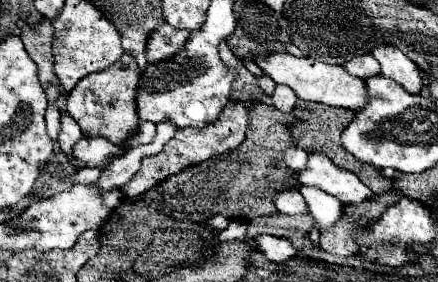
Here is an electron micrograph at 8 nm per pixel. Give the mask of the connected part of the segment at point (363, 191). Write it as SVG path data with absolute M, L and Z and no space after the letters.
M309 154L307 168L291 172L301 186L315 186L339 198L343 204L359 204L373 196L373 192L349 170L335 166L325 154Z

